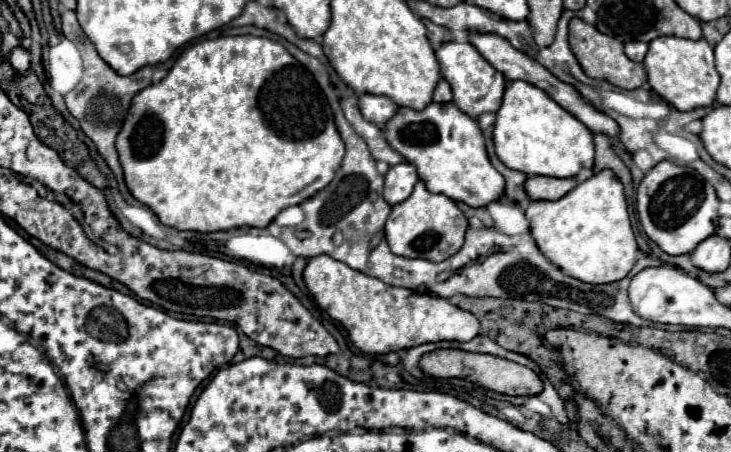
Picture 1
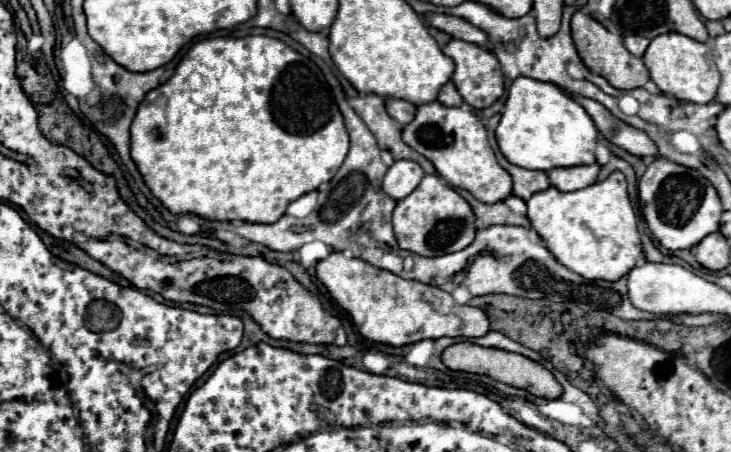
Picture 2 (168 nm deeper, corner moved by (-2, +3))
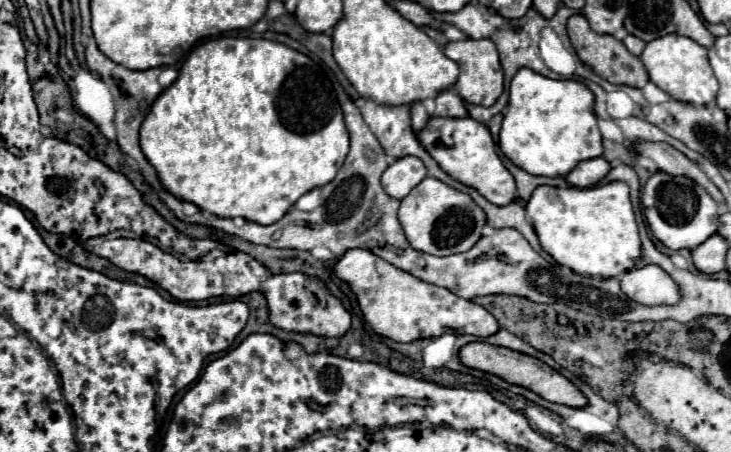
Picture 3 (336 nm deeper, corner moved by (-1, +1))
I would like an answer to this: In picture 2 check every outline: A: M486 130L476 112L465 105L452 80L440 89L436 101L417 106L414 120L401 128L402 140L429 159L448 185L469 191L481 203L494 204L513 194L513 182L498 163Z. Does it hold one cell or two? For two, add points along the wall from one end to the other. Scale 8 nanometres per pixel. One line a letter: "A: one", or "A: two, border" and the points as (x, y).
A: two, border (437, 100), (446, 106), (464, 105)

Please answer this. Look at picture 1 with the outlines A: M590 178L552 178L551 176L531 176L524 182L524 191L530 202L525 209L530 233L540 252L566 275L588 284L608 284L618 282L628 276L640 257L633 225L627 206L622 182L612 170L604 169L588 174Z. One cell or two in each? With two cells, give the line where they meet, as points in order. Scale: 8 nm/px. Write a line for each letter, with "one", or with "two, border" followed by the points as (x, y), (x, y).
A: two, border (578, 180), (559, 198), (530, 201)

